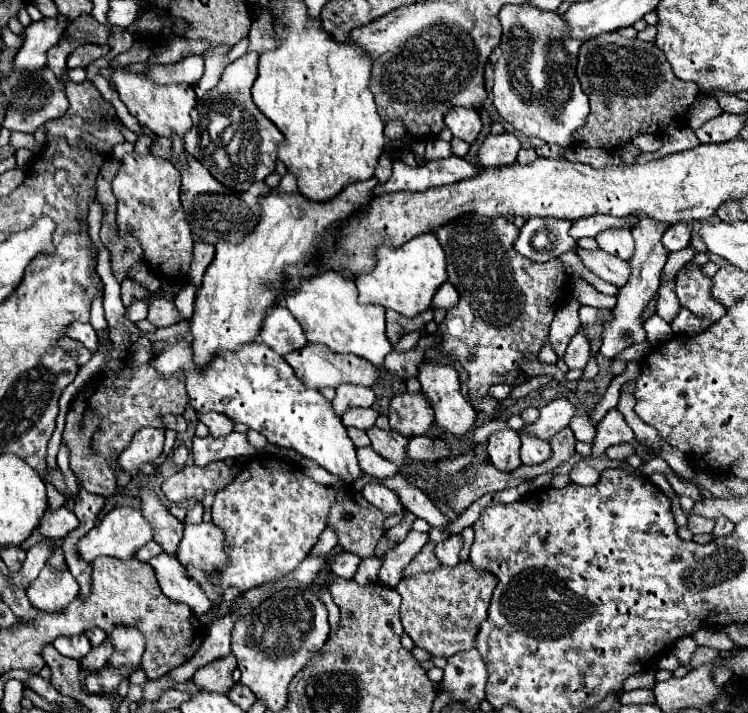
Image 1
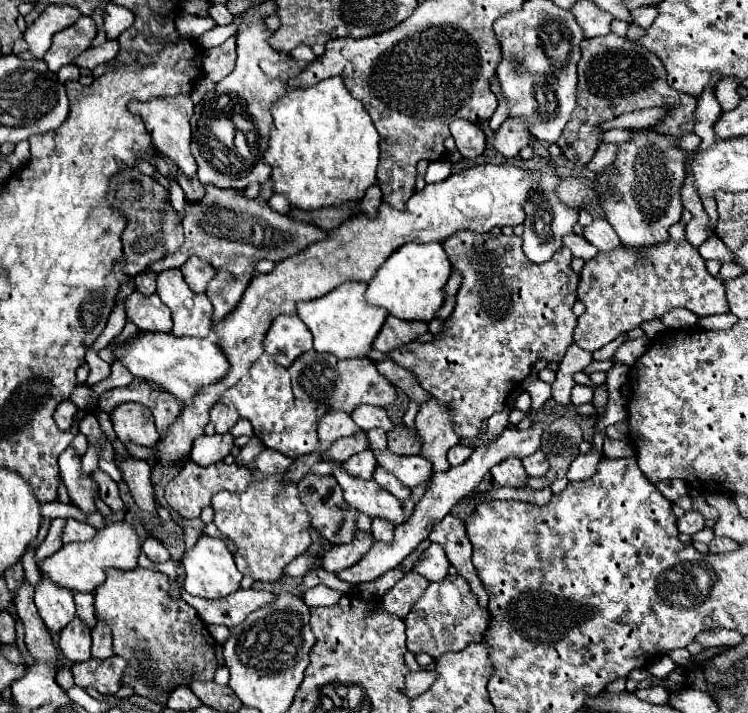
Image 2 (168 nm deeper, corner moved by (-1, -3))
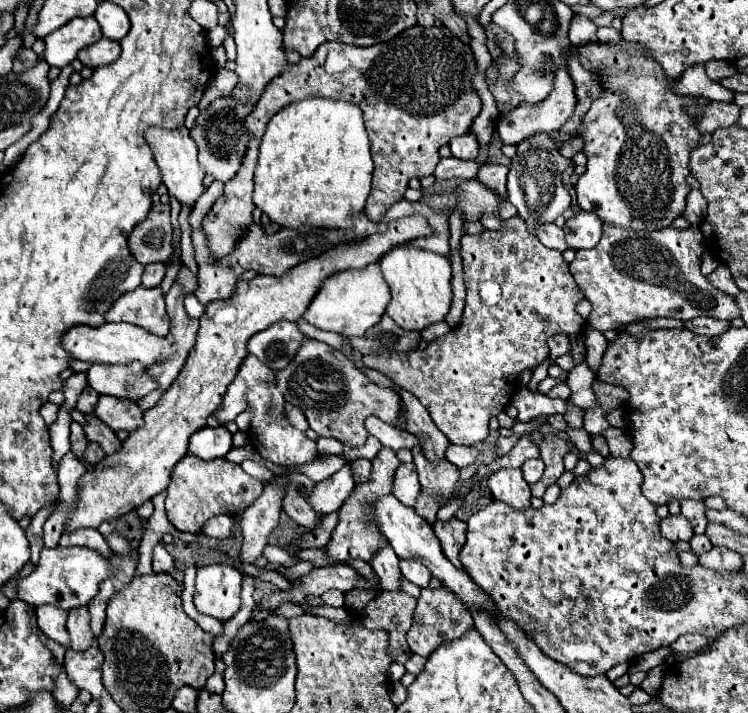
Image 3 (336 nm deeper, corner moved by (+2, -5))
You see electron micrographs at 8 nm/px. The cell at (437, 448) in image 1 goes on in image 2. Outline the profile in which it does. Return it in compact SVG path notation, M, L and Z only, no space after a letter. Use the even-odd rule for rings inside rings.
M456 444L454 448L448 450L448 462L450 466L460 466L462 462L466 462L472 454L472 448L470 446L462 446L462 444Z

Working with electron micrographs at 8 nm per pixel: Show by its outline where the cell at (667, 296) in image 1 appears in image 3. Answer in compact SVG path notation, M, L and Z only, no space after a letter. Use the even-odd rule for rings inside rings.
M699 316L699 318L693 318L693 320L685 322L687 330L691 330L699 336L707 336L707 338L723 334L729 326L731 326L729 320L715 320L715 318L709 318L709 316Z

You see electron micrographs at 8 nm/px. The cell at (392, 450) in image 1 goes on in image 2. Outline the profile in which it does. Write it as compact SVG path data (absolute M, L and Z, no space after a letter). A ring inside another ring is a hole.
M388 448L374 450L374 456L384 470L394 474L408 488L414 488L430 478L432 464L428 464L424 456L396 456L394 452L388 452Z

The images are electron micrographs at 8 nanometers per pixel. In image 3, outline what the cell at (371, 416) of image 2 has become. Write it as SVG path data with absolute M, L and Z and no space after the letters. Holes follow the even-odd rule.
M369 416L367 420L365 420L365 428L371 432L371 436L375 436L383 446L389 446L391 450L401 450L401 448L413 448L413 446L417 446L419 444L419 440L413 436L413 434L409 434L407 430L399 430L399 428L395 428L395 426L391 426L391 424L385 424L385 422L381 422L379 418L375 418L375 416Z

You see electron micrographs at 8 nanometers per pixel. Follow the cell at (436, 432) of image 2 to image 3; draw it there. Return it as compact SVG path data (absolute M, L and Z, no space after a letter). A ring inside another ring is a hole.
M417 446L413 450L413 464L423 490L429 490L429 494L441 494L441 498L445 498L445 494L453 494L453 486L459 482L459 470L451 462L441 460L435 466L423 456L421 446Z

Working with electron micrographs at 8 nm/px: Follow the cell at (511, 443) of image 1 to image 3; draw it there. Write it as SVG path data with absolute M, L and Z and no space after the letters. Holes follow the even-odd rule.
M501 468L493 472L487 480L487 486L495 500L509 504L513 510L529 508L531 490L529 484L523 480L519 468Z

